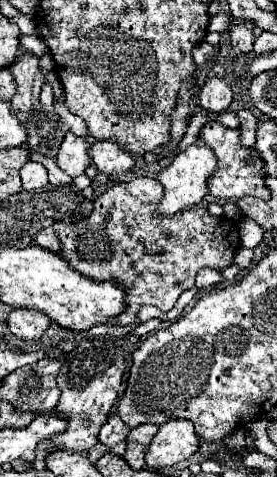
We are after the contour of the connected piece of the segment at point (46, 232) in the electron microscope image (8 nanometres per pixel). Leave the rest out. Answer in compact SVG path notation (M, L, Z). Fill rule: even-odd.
M43 228L43 230L39 230L39 234L35 234L33 242L35 242L37 246L45 248L45 250L51 250L51 252L59 252L59 248L61 248L61 242L59 242L59 238L55 236L53 228Z

